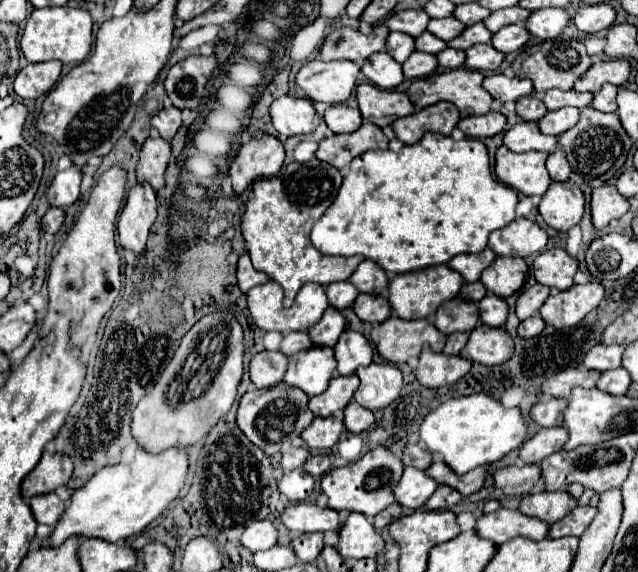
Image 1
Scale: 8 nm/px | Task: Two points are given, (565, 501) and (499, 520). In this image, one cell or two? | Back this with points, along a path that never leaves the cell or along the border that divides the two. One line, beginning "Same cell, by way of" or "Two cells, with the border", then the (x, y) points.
Two cells, with the border (518, 509), (522, 513), (524, 513), (524, 515), (537, 517), (539, 520), (544, 520), (551, 524)

